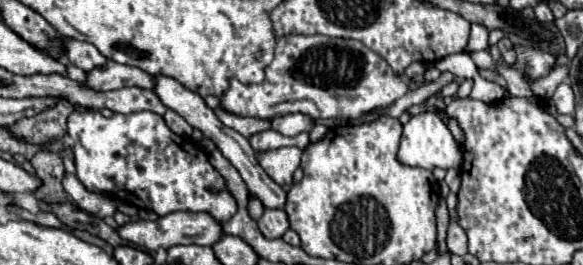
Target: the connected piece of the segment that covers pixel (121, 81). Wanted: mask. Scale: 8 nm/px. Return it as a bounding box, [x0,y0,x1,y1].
[82,61,154,91]

